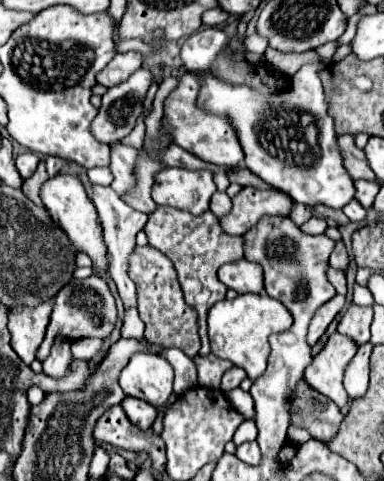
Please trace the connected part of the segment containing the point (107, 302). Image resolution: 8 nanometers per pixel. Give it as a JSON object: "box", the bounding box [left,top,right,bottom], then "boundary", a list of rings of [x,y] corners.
{"box":[36,275,116,361],"boundary":[[[92,275],[88,279],[72,279],[70,285],[66,285],[58,295],[56,295],[56,303],[50,315],[50,325],[46,329],[46,337],[42,341],[42,345],[38,347],[36,359],[44,361],[50,353],[50,347],[56,339],[68,339],[68,341],[76,341],[82,337],[108,337],[114,329],[116,323],[116,305],[114,305],[114,297],[106,285],[104,277]]]}

